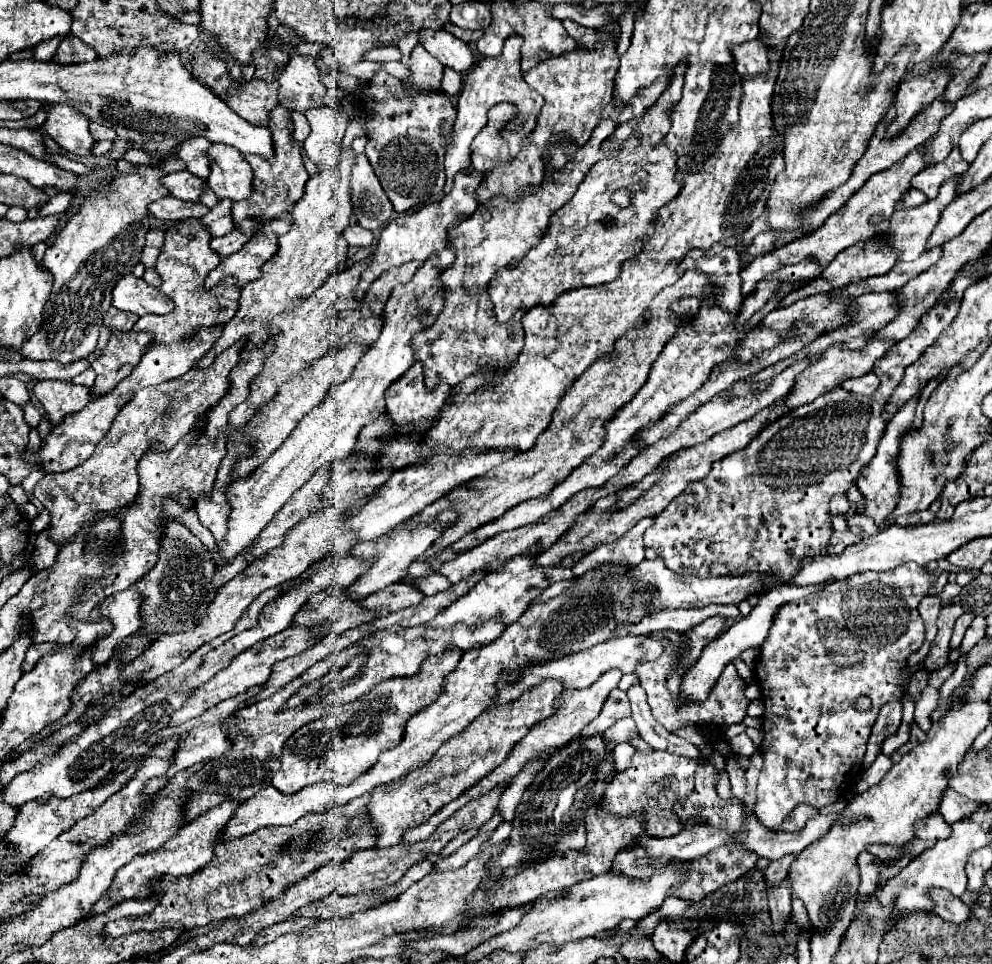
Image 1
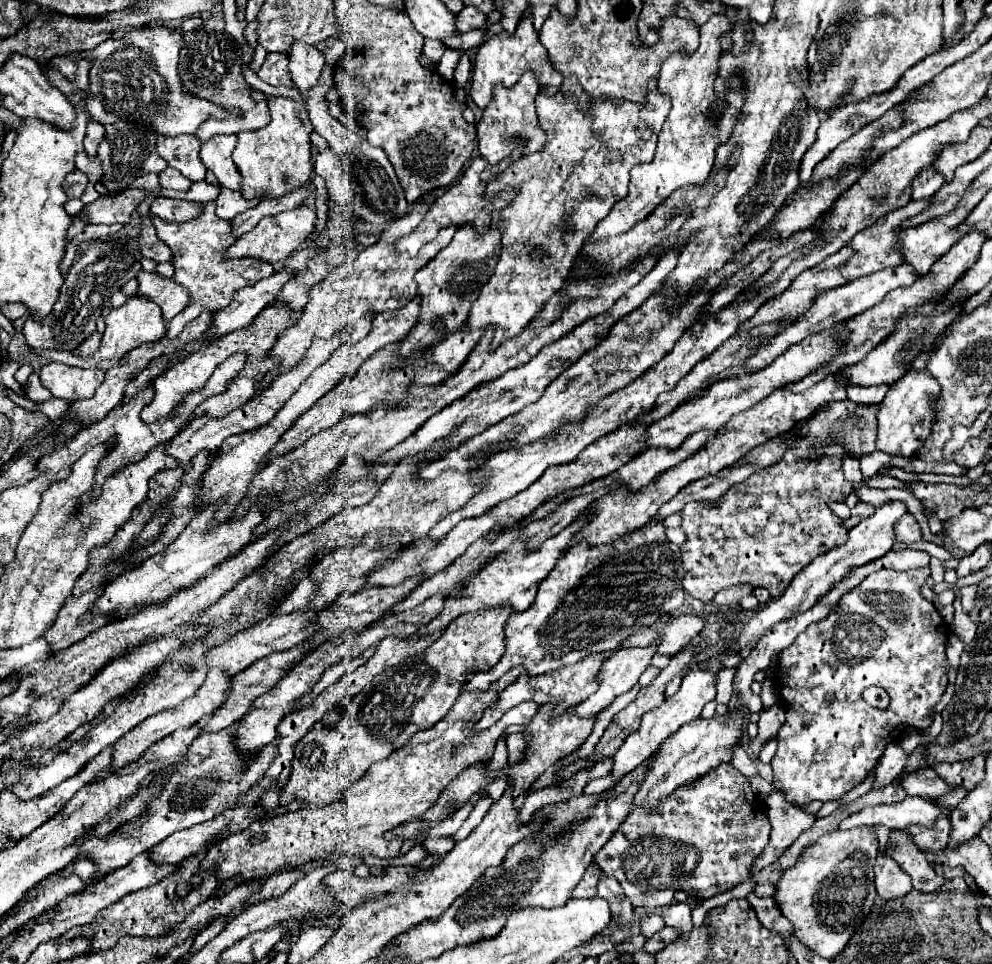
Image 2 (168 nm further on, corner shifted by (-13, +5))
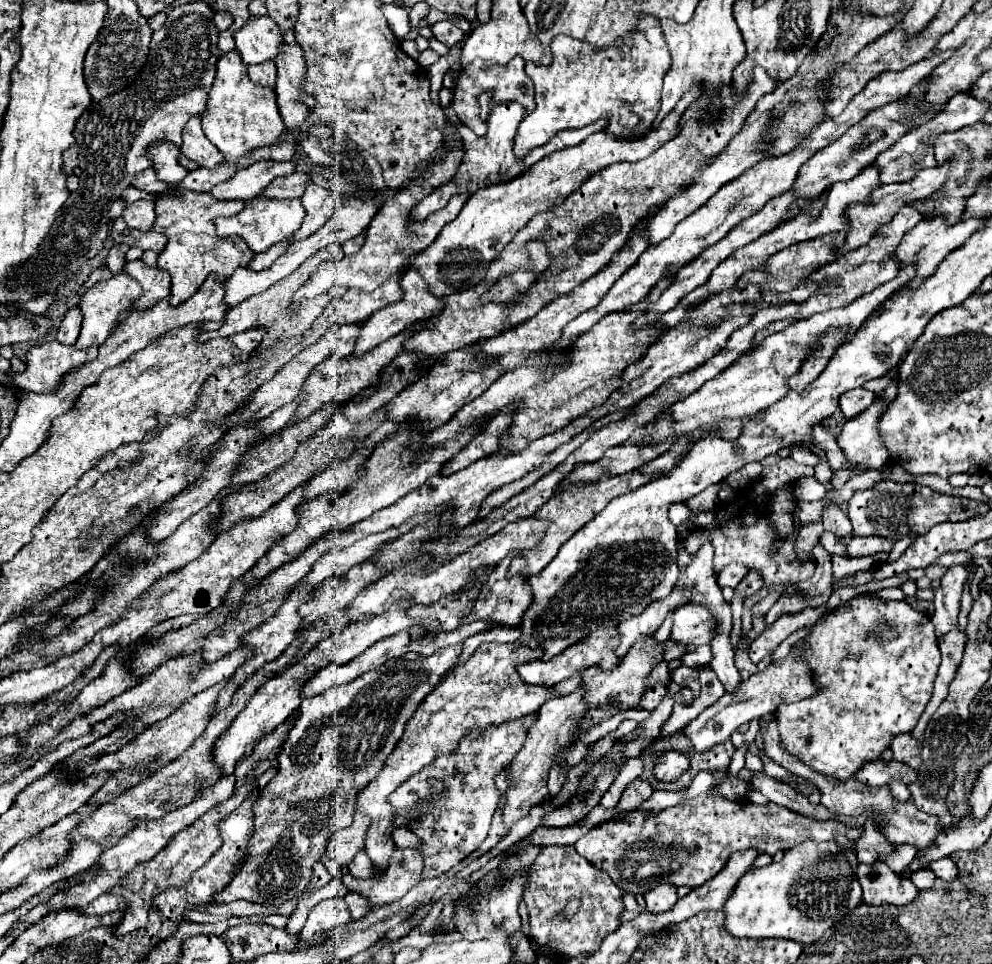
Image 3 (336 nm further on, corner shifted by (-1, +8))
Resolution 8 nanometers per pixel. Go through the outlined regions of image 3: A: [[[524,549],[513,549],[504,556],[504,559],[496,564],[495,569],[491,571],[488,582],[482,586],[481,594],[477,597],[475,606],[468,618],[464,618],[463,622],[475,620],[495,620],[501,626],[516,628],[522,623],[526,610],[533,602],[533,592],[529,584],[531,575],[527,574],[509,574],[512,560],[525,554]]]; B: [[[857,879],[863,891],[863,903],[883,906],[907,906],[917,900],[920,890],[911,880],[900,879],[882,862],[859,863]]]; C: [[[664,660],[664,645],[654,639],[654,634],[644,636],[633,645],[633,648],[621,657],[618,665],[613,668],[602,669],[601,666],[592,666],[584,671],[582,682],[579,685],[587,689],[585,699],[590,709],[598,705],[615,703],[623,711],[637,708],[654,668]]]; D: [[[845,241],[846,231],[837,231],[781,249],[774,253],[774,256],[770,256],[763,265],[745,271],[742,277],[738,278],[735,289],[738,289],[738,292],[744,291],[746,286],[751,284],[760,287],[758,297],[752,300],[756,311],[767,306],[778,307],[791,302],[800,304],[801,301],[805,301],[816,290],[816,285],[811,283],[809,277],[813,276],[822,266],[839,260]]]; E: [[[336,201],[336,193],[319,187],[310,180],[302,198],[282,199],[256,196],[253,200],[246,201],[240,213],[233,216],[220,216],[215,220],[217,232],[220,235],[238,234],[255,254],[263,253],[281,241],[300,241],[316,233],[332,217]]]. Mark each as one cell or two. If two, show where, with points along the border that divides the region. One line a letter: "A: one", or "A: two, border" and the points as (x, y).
A: one
B: one
C: one
D: one
E: two, border (301, 198), (300, 201), (305, 214), (301, 224), (287, 239)

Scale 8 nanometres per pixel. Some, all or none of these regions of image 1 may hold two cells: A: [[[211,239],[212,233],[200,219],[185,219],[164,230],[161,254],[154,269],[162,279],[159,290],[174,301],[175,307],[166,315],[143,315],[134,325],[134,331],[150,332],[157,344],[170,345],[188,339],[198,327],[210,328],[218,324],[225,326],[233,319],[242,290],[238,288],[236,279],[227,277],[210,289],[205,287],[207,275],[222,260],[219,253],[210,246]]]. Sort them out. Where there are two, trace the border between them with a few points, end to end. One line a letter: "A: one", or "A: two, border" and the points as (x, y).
A: one

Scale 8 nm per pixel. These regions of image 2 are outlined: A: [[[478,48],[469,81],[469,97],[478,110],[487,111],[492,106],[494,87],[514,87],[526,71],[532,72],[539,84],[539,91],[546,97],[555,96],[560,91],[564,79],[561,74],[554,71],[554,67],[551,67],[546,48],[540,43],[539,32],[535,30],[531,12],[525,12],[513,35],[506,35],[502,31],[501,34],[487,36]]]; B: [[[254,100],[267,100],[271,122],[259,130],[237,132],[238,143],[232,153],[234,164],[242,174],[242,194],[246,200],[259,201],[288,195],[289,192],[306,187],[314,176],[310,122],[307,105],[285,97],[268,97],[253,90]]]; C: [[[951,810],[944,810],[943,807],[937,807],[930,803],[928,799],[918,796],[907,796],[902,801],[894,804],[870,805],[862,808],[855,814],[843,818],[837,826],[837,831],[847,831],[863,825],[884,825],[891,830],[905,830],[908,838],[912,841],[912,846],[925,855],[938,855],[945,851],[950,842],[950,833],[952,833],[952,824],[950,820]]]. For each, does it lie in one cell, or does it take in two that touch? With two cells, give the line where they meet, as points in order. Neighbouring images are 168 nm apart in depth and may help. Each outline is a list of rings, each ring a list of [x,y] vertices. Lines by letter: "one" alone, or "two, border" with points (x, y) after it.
A: one
B: one
C: two, border (948, 816), (940, 814), (929, 826), (912, 823), (905, 829)

